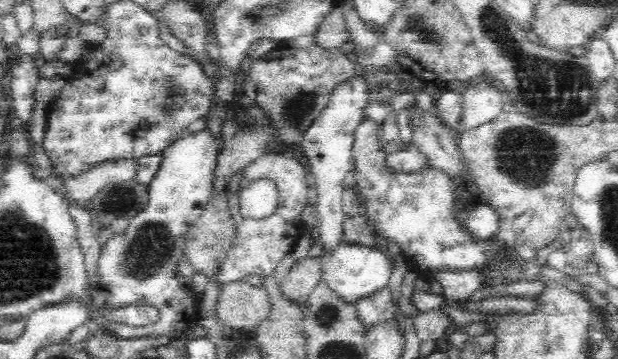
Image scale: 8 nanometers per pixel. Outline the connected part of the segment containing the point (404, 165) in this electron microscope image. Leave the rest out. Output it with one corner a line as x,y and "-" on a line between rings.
407,144
406,147
398,153
386,155
385,166
388,173
395,176
399,175
421,175
429,171
428,158
423,155
415,144

